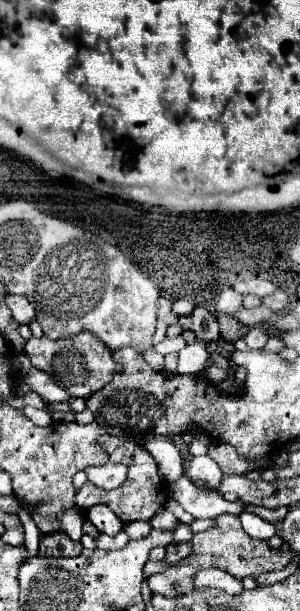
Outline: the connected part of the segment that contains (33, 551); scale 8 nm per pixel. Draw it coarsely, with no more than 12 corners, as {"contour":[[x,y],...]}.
{"contour":[[19,501],[17,517],[25,529],[27,557],[37,555],[39,529]]}

